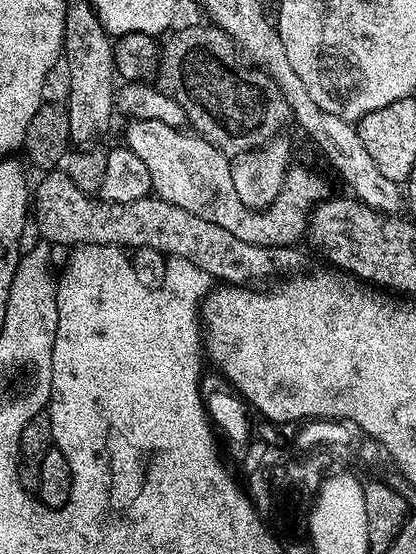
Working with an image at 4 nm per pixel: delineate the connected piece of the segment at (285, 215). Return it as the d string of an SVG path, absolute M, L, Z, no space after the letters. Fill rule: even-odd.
M130 119L126 124L124 143L147 166L147 171L151 174L153 192L160 199L187 210L187 214L195 214L199 218L207 218L207 222L215 222L215 226L223 226L223 230L235 234L235 238L243 238L243 242L251 242L264 248L288 248L296 245L297 239L306 235L309 213L330 195L329 184L319 173L312 172L309 168L293 166L286 172L279 198L275 198L271 207L260 210L248 208L243 206L243 202L239 202L239 194L235 194L235 186L231 186L230 157L211 146L201 136L159 121Z

